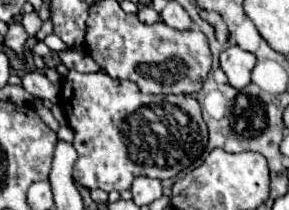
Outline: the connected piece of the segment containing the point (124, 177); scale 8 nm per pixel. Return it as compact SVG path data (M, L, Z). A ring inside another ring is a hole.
M69 71L61 81L59 105L75 133L73 147L79 157L73 167L73 179L89 189L99 187L103 191L123 191L129 189L133 179L139 175L155 179L175 177L179 171L191 167L207 145L207 125L193 95L147 95L133 81L111 79L105 71Z

